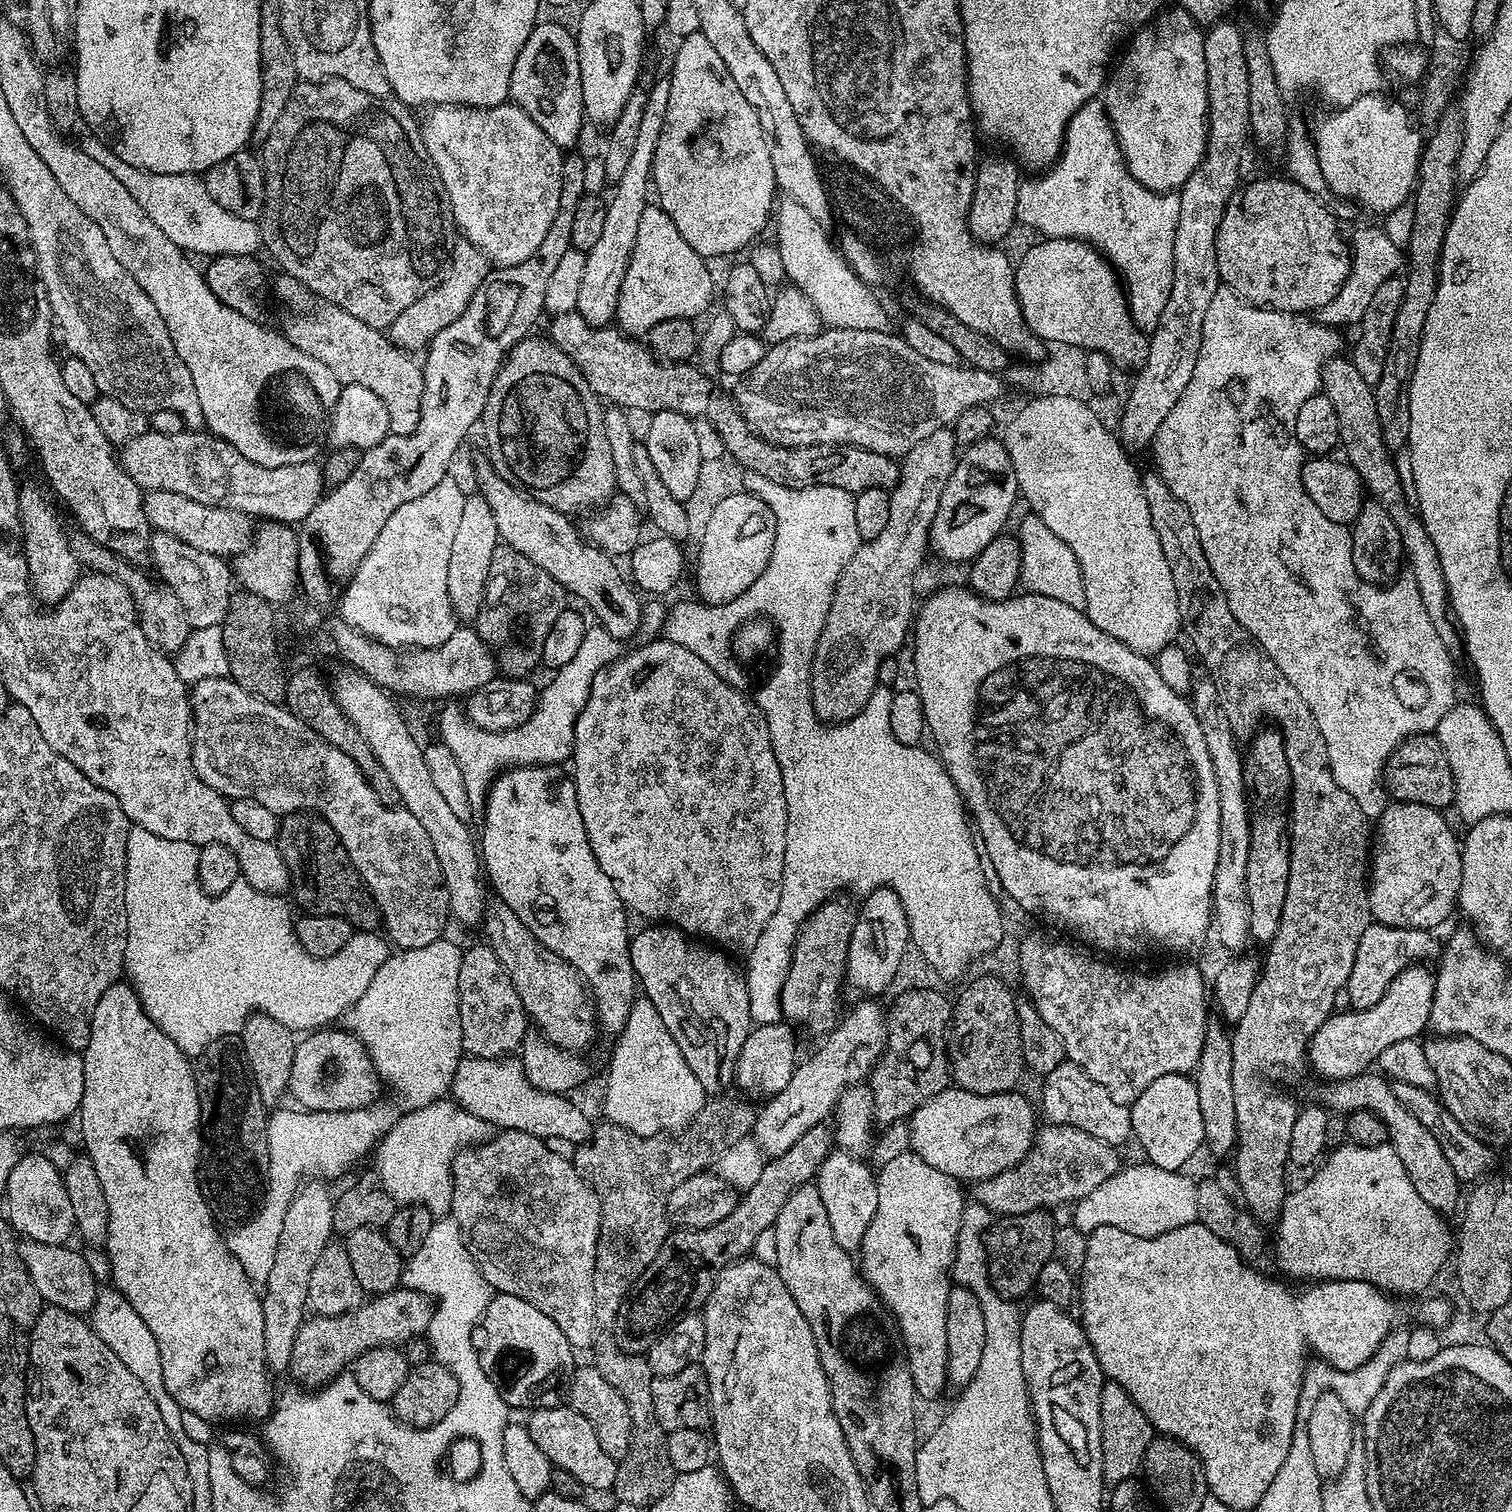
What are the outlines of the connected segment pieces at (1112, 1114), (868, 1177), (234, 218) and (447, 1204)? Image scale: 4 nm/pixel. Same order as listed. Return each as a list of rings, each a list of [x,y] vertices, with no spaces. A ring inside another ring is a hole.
[[[1063,1062],[1045,1075],[1042,1084],[1043,1082],[1039,1107],[1045,1121],[1074,1126],[1086,1134],[1094,1134],[1094,1138],[1102,1138],[1102,1142],[1107,1144],[1123,1146],[1133,1139],[1129,1105],[1114,1102],[1110,1090],[1106,1090],[1106,1086],[1098,1086],[1098,1082],[1094,1082],[1094,1078],[1090,1078],[1084,1068],[1071,1062]]]
[[[833,1150],[816,1171],[814,1186],[826,1206],[826,1218],[830,1218],[830,1230],[834,1230],[834,1242],[852,1254],[857,1251],[878,1210],[878,1190],[876,1172],[864,1165],[859,1156],[851,1156],[839,1150]]]
[[[85,135],[85,140],[79,141],[79,146],[98,166],[106,166],[126,190],[146,210],[147,216],[154,221],[154,226],[189,254],[197,252],[200,256],[215,258],[218,256],[251,256],[261,251],[260,226],[255,220],[243,220],[238,214],[230,214],[230,210],[222,210],[214,198],[210,198],[210,190],[206,190],[203,179],[197,173],[190,174],[154,174],[143,172],[118,158],[96,136]]]
[[[445,1098],[430,1102],[430,1106],[422,1106],[413,1112],[406,1112],[397,1120],[374,1149],[376,1168],[374,1174],[380,1179],[380,1185],[390,1194],[397,1205],[413,1204],[422,1206],[430,1212],[433,1218],[444,1218],[452,1211],[452,1163],[461,1148],[470,1148],[473,1144],[485,1144],[492,1139],[494,1129],[486,1118],[477,1118],[470,1110],[462,1110],[455,1100]]]

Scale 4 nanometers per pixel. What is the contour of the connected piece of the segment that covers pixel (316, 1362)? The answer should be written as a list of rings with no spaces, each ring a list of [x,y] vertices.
[[[398,1287],[393,1292],[388,1292],[385,1296],[372,1296],[367,1302],[355,1308],[353,1312],[347,1312],[341,1316],[317,1316],[313,1315],[311,1318],[305,1319],[304,1325],[298,1330],[298,1338],[294,1338],[294,1350],[290,1354],[290,1362],[288,1363],[288,1372],[297,1380],[299,1387],[304,1390],[319,1390],[328,1383],[329,1380],[335,1380],[337,1376],[341,1375],[351,1365],[352,1361],[357,1360],[358,1357],[366,1350],[371,1348],[387,1348],[389,1346],[403,1346],[408,1340],[415,1338],[415,1336],[424,1336],[430,1326],[430,1318],[432,1317],[432,1310],[434,1304],[429,1297],[422,1295],[420,1292],[415,1292],[412,1288]]]

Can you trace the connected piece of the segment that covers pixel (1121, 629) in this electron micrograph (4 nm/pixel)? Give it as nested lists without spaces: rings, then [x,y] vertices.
[[[1037,396],[1028,401],[1030,402],[1025,408],[1017,410],[1016,417],[1009,422],[1008,429],[1002,433],[1004,448],[1010,454],[1010,462],[1014,466],[1014,474],[1020,487],[1019,495],[1022,497],[1023,503],[1025,500],[1032,507],[1029,508],[1031,515],[1042,518],[1042,522],[1046,522],[1046,526],[1050,526],[1050,530],[1054,530],[1054,534],[1058,538],[1062,538],[1062,542],[1066,542],[1070,546],[1070,550],[1074,550],[1074,558],[1078,558],[1080,578],[1084,586],[1082,608],[1088,613],[1090,622],[1094,622],[1094,626],[1098,626],[1098,630],[1118,638],[1118,642],[1122,642],[1126,646],[1130,646],[1130,650],[1140,652],[1149,658],[1155,657],[1156,653],[1177,639],[1176,632],[1178,636],[1181,631],[1180,611],[1178,610],[1178,594],[1174,594],[1174,574],[1170,574],[1166,554],[1162,554],[1162,542],[1158,542],[1154,522],[1150,522],[1150,509],[1146,506],[1146,494],[1142,494],[1141,469],[1138,470],[1132,465],[1132,460],[1128,457],[1131,455],[1120,443],[1117,433],[1108,432],[1107,426],[1096,417],[1091,403],[1084,403],[1078,398],[1050,396]]]

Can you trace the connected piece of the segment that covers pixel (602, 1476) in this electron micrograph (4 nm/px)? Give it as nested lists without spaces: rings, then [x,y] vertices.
[[[557,1406],[554,1408],[534,1408],[527,1413],[526,1427],[530,1438],[542,1449],[542,1454],[550,1461],[553,1468],[561,1468],[574,1474],[578,1482],[584,1484],[585,1489],[604,1492],[616,1487],[617,1461],[602,1450],[598,1443],[598,1434],[594,1434],[594,1426],[582,1418],[570,1406]]]

